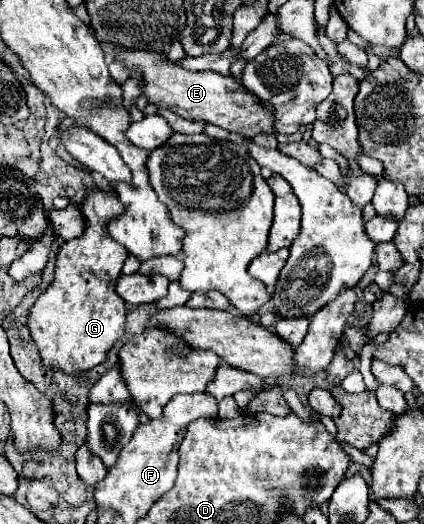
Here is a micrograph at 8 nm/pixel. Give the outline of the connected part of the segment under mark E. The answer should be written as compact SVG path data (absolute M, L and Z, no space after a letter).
M114 48L118 60L124 60L128 64L128 70L134 66L142 68L144 74L144 96L154 102L158 108L168 108L174 114L188 118L188 120L200 120L206 124L220 126L228 132L234 132L242 138L254 138L256 134L274 134L274 112L264 108L260 100L248 92L242 84L234 80L232 76L222 76L218 72L190 72L184 70L172 62L168 62L162 54L150 52L150 50L122 50Z

